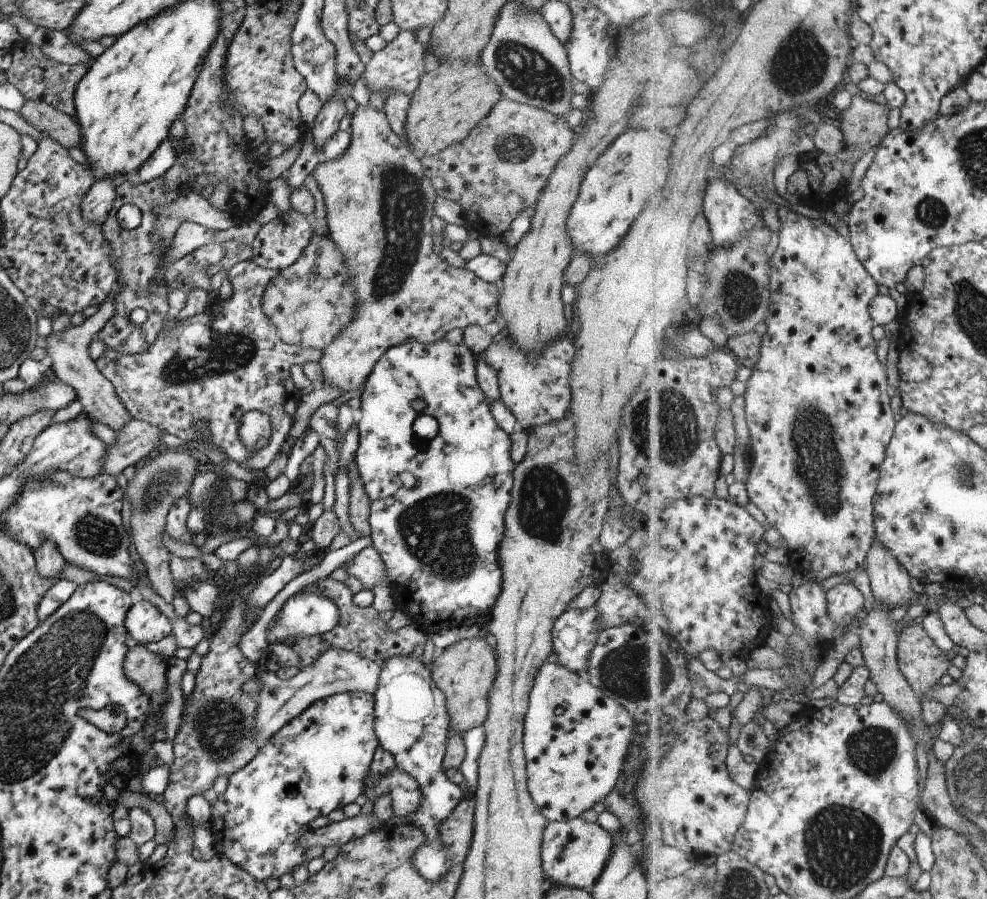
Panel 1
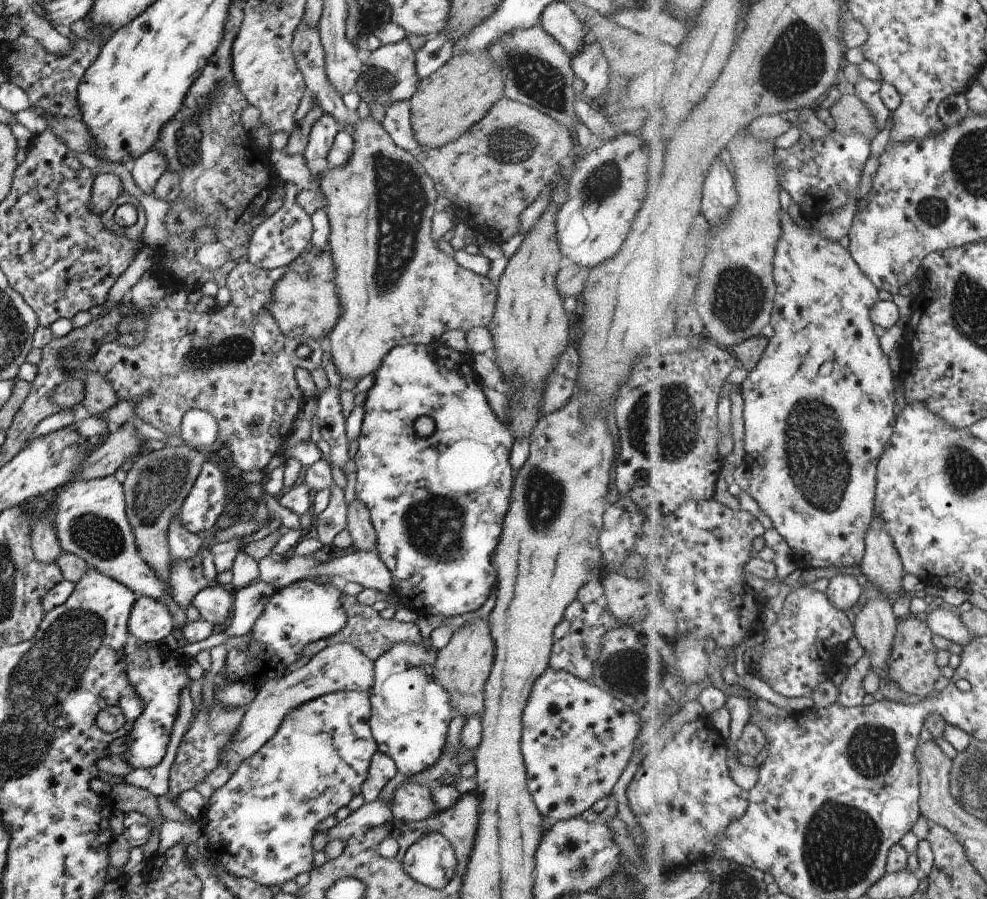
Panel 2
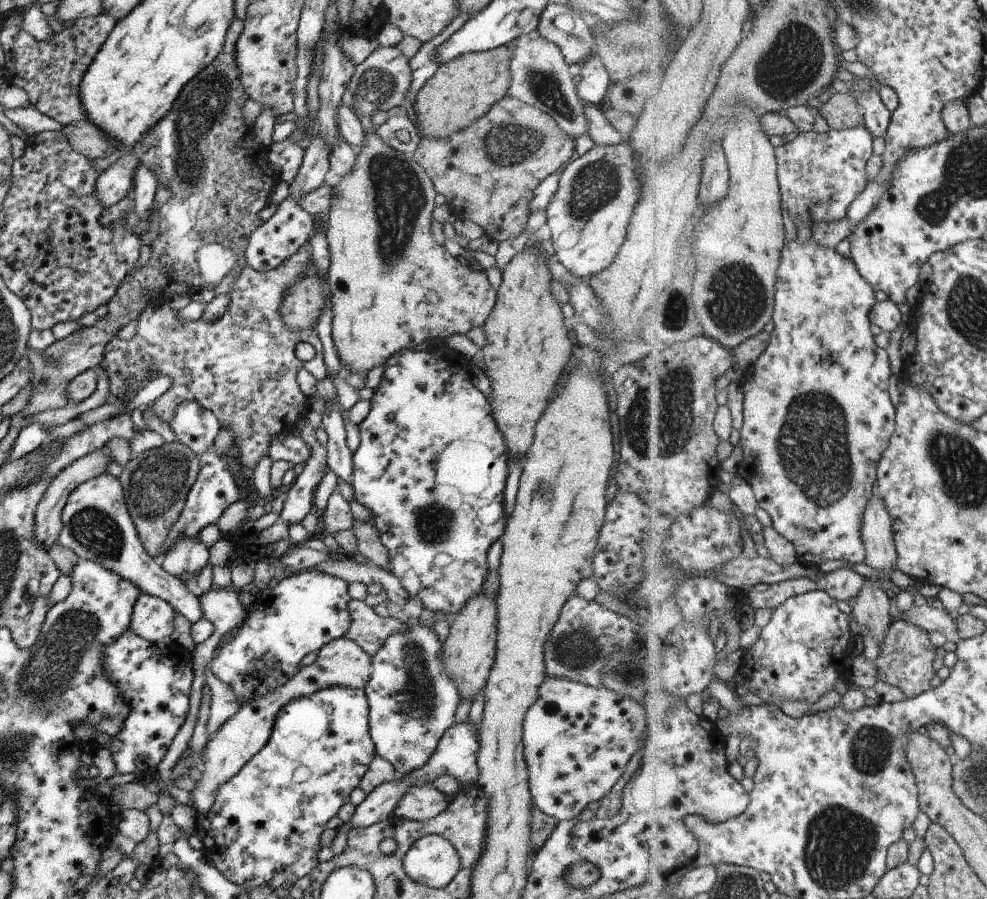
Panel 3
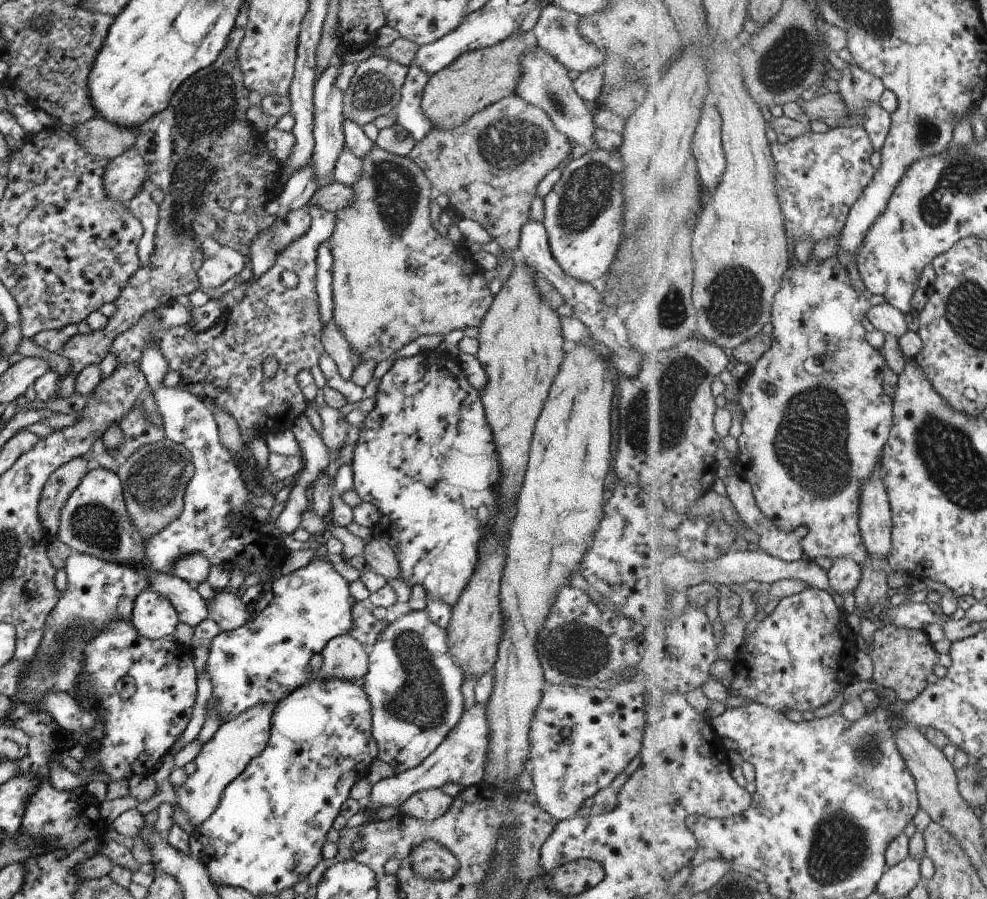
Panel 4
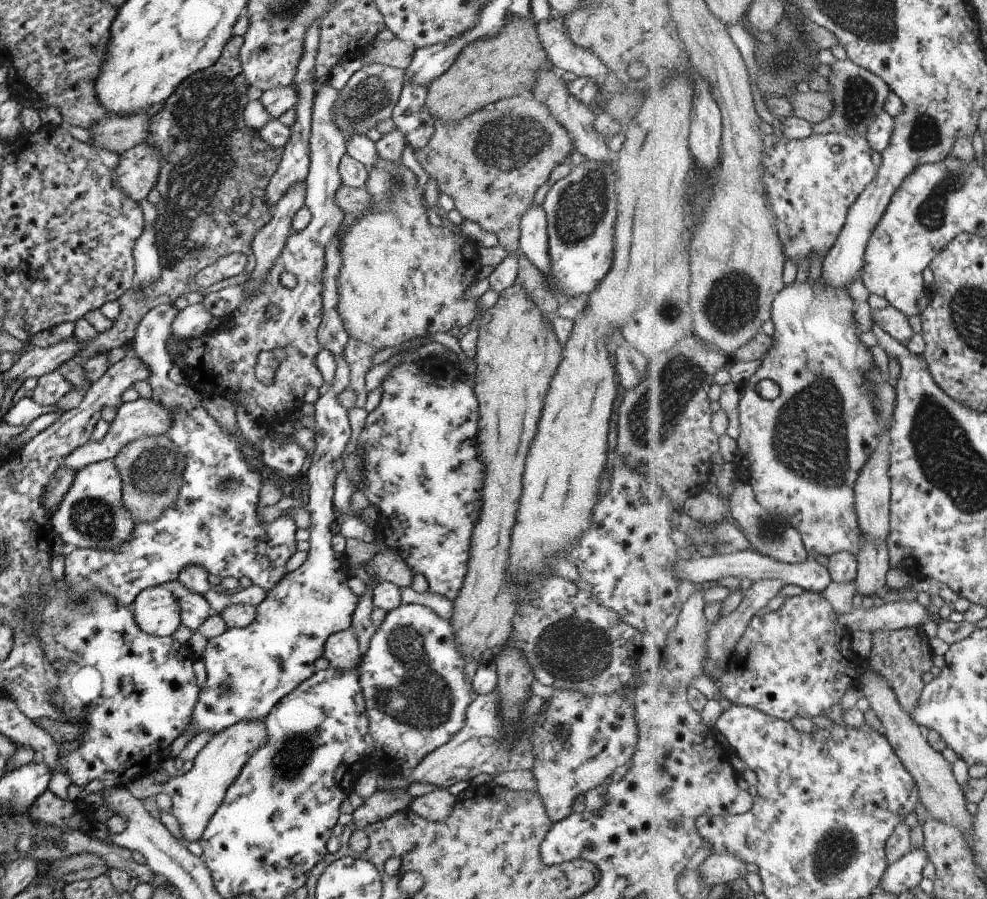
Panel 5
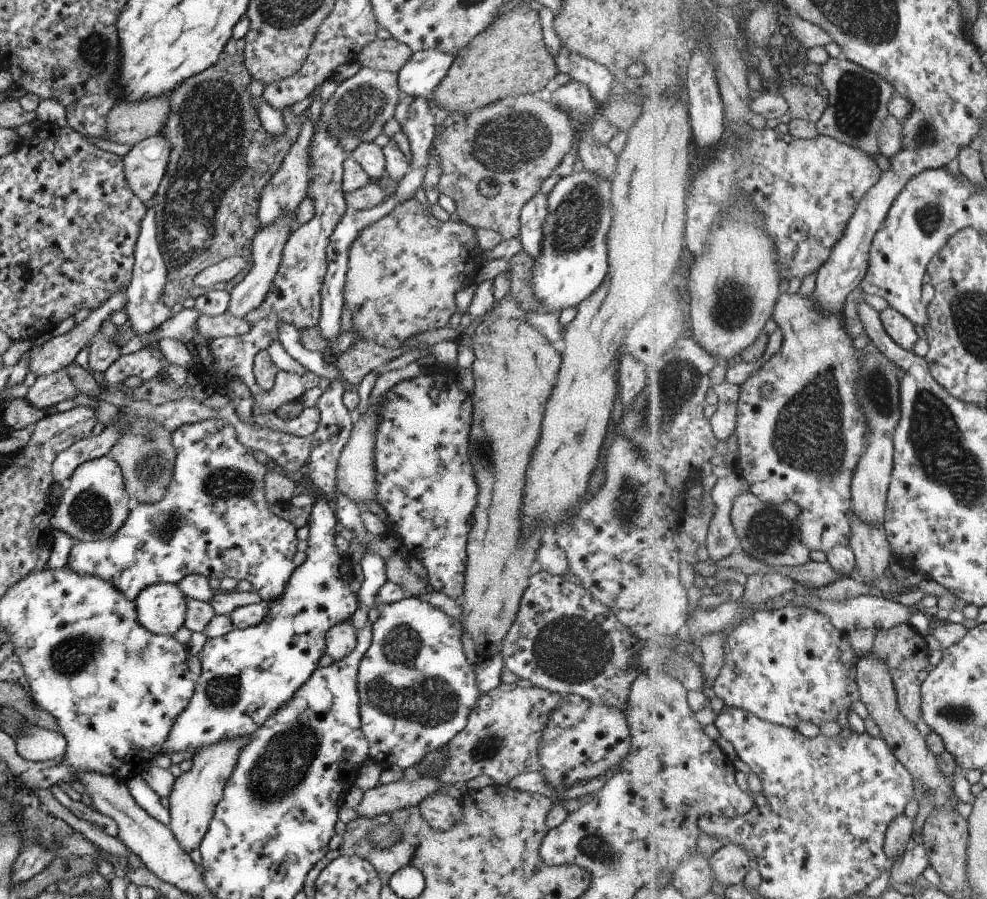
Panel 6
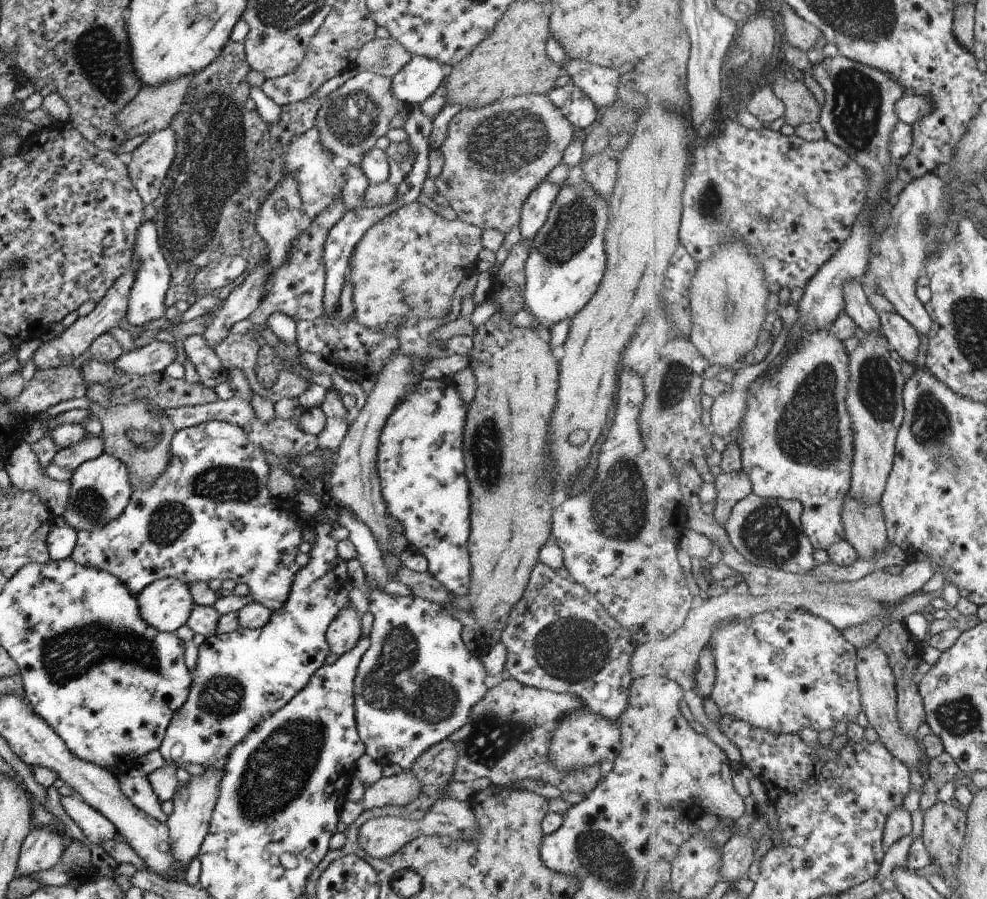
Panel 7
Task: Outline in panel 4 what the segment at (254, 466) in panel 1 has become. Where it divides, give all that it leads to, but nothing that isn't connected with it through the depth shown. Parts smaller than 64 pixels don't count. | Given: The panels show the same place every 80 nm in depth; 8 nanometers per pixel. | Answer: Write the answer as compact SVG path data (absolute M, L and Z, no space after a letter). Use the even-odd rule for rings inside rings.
M310 200L306 204L307 214L309 216L310 225L307 229L307 232L302 236L299 237L295 242L292 242L290 245L287 245L285 250L282 250L274 265L266 270L261 276L255 277L255 280L252 280L244 289L243 296L237 304L235 304L232 308L225 309L221 316L215 321L207 330L204 331L194 331L192 326L189 323L184 323L181 325L177 325L174 327L160 327L158 322L156 321L156 312L154 309L150 311L145 311L145 314L141 315L141 318L133 325L131 328L128 328L125 332L118 334L111 342L111 346L109 347L108 352L111 352L113 356L115 356L115 360L117 361L117 366L121 365L131 365L132 367L135 366L138 368L140 364L141 353L146 347L148 343L153 345L154 347L158 347L163 355L163 358L166 360L168 370L175 371L179 375L178 383L175 387L182 389L183 391L188 391L192 395L195 395L201 402L207 406L210 410L215 408L215 410L223 410L225 414L229 414L229 418L234 418L235 422L237 423L237 428L239 428L240 437L242 438L242 442L245 444L247 440L251 440L254 434L265 434L266 431L277 429L279 427L287 426L291 421L294 421L299 415L303 415L303 411L307 408L307 400L303 396L299 385L297 384L295 375L303 369L307 369L313 377L314 383L317 387L322 387L326 384L325 377L322 375L321 370L319 370L318 362L319 357L324 353L323 345L320 341L321 331L322 331L322 324L320 323L318 317L318 306L316 305L316 292L315 292L315 273L316 273L316 266L315 266L315 257L316 257L316 248L321 243L326 243L331 231L333 230L334 220L335 220L335 213L327 212L323 210L319 206L313 205ZM285 270L289 270L289 272L293 272L295 276L297 276L297 284L294 288L285 288L283 284L281 284L281 280L279 276L281 276L281 272L285 272ZM266 358L273 358L273 360L277 363L276 373L271 378L265 378L264 374L262 373L262 364Z

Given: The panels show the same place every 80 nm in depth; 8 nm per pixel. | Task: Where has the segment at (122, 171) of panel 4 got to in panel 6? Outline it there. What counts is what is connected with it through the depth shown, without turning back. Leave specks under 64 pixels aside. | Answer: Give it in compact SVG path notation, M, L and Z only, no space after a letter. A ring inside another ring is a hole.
M157 134L134 144L122 156L124 179L142 203L156 193L165 174L169 151L169 143Z

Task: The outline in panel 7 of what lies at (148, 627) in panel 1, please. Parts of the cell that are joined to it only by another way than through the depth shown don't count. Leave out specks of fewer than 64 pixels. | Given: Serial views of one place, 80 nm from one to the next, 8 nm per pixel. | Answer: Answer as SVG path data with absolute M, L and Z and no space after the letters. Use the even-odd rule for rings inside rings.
M169 577L153 581L135 597L143 622L159 632L168 633L186 624L194 603L188 586Z

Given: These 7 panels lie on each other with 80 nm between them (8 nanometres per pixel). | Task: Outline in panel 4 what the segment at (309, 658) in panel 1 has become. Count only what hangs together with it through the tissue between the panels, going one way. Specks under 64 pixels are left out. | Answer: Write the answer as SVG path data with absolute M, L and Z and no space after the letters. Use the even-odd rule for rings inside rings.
M355 601L350 609L352 623L347 633L369 651L388 622L385 619L375 619L365 602Z

